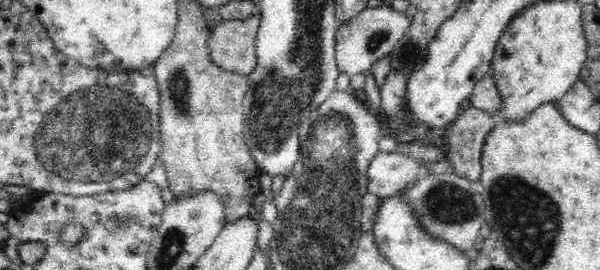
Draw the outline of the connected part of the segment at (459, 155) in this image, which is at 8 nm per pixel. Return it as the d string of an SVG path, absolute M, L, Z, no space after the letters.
M473 106L460 111L459 117L450 125L448 136L448 161L453 165L452 169L456 175L468 179L470 182L481 181L482 147L484 147L484 141L488 133L494 129L496 123L498 123L498 120L493 115L478 110Z

